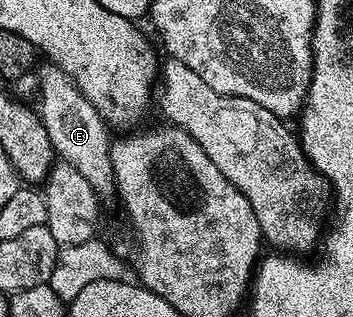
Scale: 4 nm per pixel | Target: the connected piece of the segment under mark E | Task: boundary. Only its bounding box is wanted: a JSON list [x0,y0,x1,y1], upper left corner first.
[37,63,114,195]

